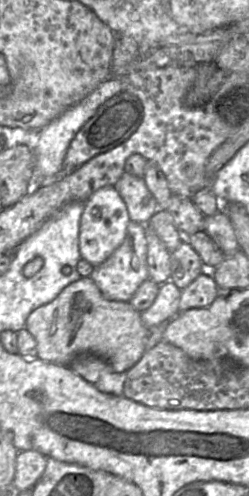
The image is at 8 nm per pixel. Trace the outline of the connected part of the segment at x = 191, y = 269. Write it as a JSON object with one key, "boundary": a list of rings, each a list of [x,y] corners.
{"boundary":[[[185,238],[171,253],[171,277],[179,289],[186,288],[206,268],[194,248]]]}

